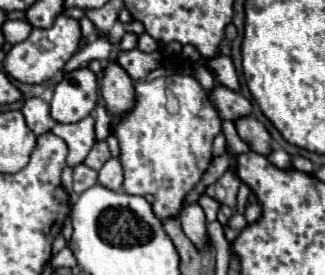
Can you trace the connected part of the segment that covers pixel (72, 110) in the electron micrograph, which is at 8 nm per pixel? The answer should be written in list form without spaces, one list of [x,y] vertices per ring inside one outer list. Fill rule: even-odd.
[[[89,68],[61,72],[51,98],[51,118],[55,122],[77,122],[89,116],[95,104],[97,78]]]

